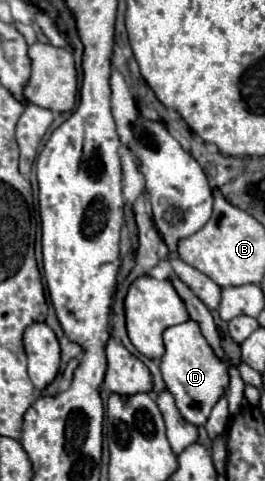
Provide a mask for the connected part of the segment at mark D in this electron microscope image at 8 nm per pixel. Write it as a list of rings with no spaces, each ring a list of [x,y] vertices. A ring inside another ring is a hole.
[[[194,320],[168,328],[164,332],[164,344],[166,344],[166,354],[160,360],[160,370],[166,388],[172,392],[184,420],[188,420],[194,426],[204,426],[212,406],[228,388],[228,364],[220,362],[214,356],[212,348],[200,334],[200,328]]]

